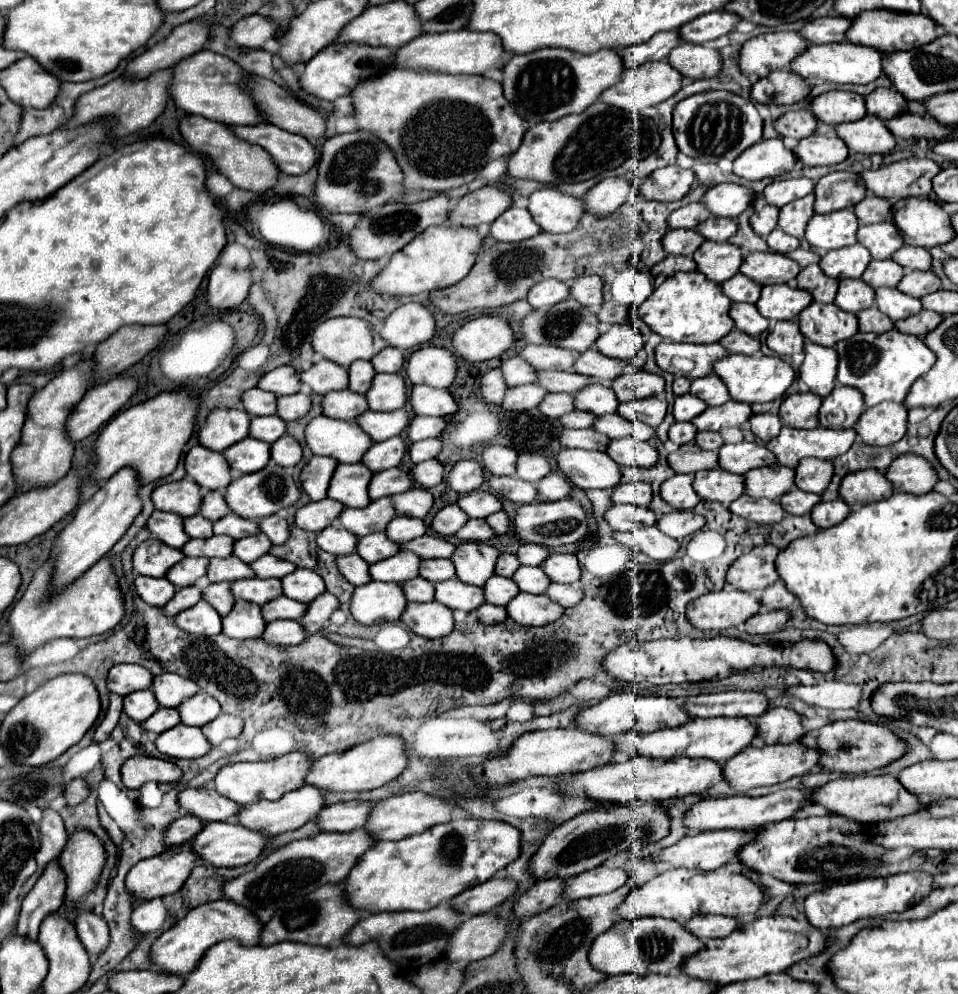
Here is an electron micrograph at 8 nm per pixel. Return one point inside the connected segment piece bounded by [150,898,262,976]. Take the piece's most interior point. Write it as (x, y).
(179, 950)

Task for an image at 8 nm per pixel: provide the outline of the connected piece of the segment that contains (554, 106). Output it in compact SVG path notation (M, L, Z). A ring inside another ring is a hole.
M540 48L536 52L528 54L514 54L508 64L504 66L504 96L512 102L516 112L528 122L528 126L534 126L536 120L558 120L568 114L584 112L590 104L598 100L598 96L614 86L624 72L624 60L618 54L616 48L602 48L592 54L572 52L568 48Z

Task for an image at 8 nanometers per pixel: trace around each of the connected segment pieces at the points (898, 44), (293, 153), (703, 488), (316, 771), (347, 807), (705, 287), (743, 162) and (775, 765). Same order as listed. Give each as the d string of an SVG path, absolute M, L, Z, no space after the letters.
M866 10L860 12L860 16L854 18L852 28L848 30L848 42L872 46L882 52L900 52L900 50L912 50L924 44L930 44L932 40L940 38L940 28L934 20L930 20L928 14L910 14L910 12L892 12L892 10Z
M260 124L260 126L232 126L236 134L252 144L262 146L270 156L276 160L282 174L298 176L308 172L318 156L316 148L304 138L292 132L284 132L274 124Z
M722 468L702 470L694 476L694 488L702 500L714 500L728 508L732 500L744 494L744 476L724 472Z
M380 734L374 736L354 748L348 748L346 752L326 754L318 758L306 776L306 784L318 786L320 790L334 790L334 792L362 792L362 790L374 790L390 780L398 778L408 766L408 754L406 744L402 736L398 734Z
M362 800L324 806L320 818L316 818L316 824L328 832L350 832L366 824L372 808L374 802L362 802Z
M698 270L680 272L672 278L666 278L648 300L634 308L634 314L644 320L656 334L672 342L694 342L694 344L712 344L720 342L732 328L734 322L728 314L732 300L724 296L720 284L708 280Z
M782 138L774 140L760 140L748 152L742 152L734 160L734 174L746 180L760 180L760 178L776 178L776 176L748 176L748 174L786 174L794 170L798 158L792 150L788 150Z
M800 742L796 744L764 744L760 746L752 746L746 748L744 752L740 752L740 756L734 756L732 760L728 760L724 764L724 774L726 774L726 782L734 788L736 794L746 794L750 788L756 786L774 786L780 782L786 782L794 776L802 776L806 772L812 772L816 766L820 764L820 752L814 748L808 748Z

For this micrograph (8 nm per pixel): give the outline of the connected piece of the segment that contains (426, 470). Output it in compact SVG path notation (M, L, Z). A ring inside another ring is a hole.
M432 458L428 462L420 462L414 466L414 482L422 488L438 486L444 480L444 466L440 460Z

